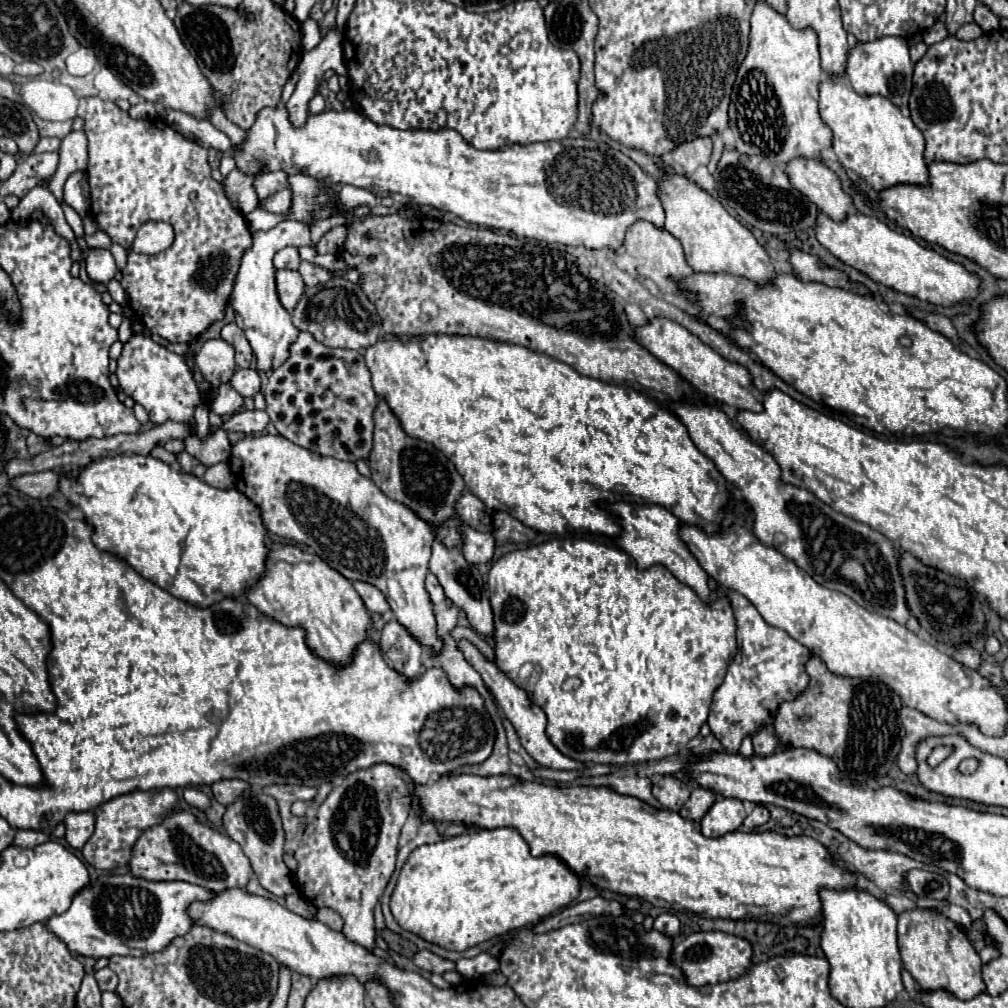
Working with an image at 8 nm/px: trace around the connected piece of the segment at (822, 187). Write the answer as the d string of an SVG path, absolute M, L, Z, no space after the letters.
M792 159L786 165L790 183L806 195L818 209L834 221L844 221L852 209L852 197L842 189L842 183L834 171L822 161Z

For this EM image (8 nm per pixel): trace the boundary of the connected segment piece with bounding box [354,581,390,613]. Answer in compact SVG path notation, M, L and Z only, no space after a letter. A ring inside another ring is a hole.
M354 581L354 589L362 597L362 601L368 607L370 613L386 613L386 611L390 611L390 605L388 605L386 597L374 585L364 583L364 581Z

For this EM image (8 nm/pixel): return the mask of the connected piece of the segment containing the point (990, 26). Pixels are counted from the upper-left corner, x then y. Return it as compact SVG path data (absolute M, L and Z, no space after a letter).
M982 3L976 5L976 11L974 11L974 23L978 23L986 33L990 31L996 31L1000 25L998 25L998 17Z

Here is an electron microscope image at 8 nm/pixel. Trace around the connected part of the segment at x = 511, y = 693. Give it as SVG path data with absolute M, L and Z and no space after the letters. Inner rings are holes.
M464 639L464 641L458 641L458 647L462 649L464 657L472 663L472 667L482 675L484 683L490 687L490 691L494 693L494 697L496 697L498 705L502 707L504 715L506 715L508 721L514 725L514 729L516 729L516 733L518 733L518 737L520 737L522 747L528 751L528 755L530 755L534 761L538 761L542 767L562 769L562 771L582 771L582 769L586 767L586 765L580 763L580 761L574 761L574 759L562 755L562 753L550 743L550 739L546 737L546 715L544 715L544 711L542 711L540 707L536 707L520 687L516 687L492 661L486 661L484 655L482 655L470 641L466 641L466 639Z

